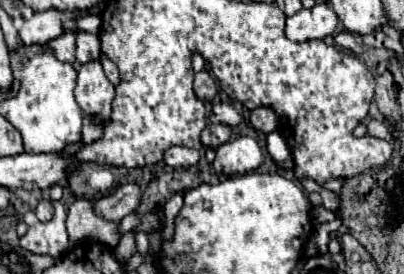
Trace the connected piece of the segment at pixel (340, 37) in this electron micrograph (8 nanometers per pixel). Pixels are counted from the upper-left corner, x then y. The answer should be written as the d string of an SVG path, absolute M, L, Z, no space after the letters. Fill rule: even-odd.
M344 31L344 33L338 33L338 35L334 37L334 41L336 41L340 47L344 47L344 49L352 51L354 55L360 55L360 53L364 51L360 45L356 45L356 41L354 41L352 33L348 33L348 31Z

